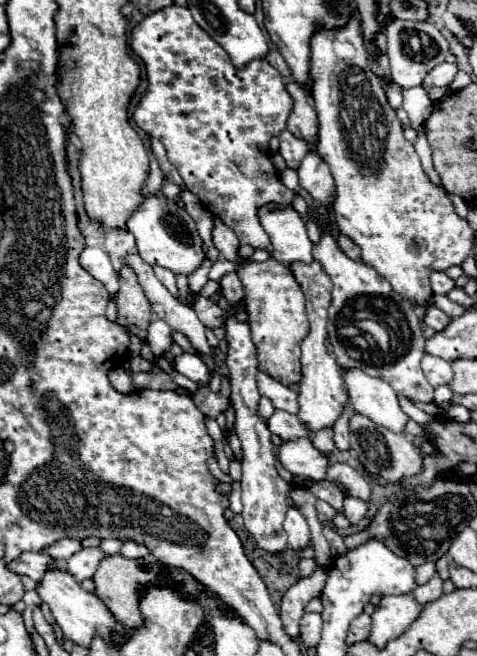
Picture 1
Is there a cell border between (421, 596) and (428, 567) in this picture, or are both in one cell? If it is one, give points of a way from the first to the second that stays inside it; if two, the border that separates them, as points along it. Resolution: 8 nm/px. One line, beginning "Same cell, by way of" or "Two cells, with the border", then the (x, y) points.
Two cells, with the border (418, 585), (424, 585), (424, 583), (428, 583), (428, 581), (430, 581), (430, 579), (432, 579), (432, 577), (434, 577), (434, 575), (437, 573)

